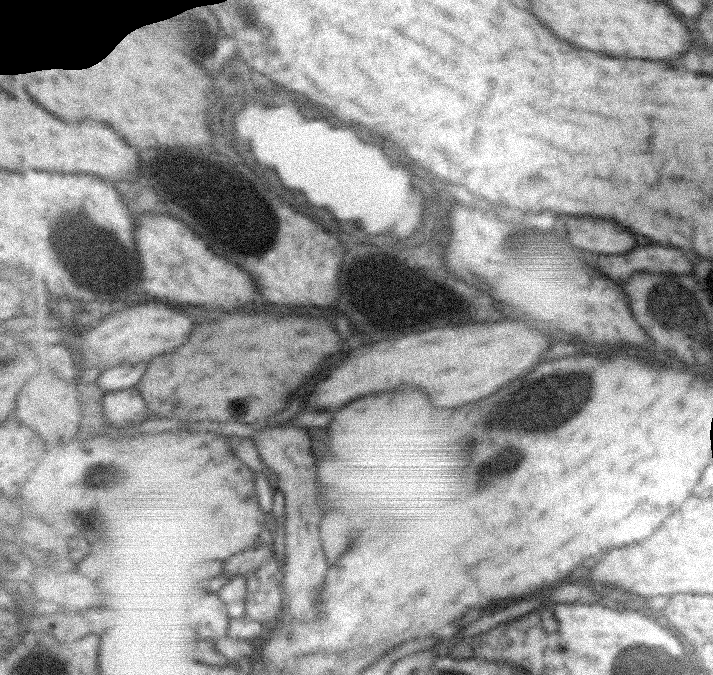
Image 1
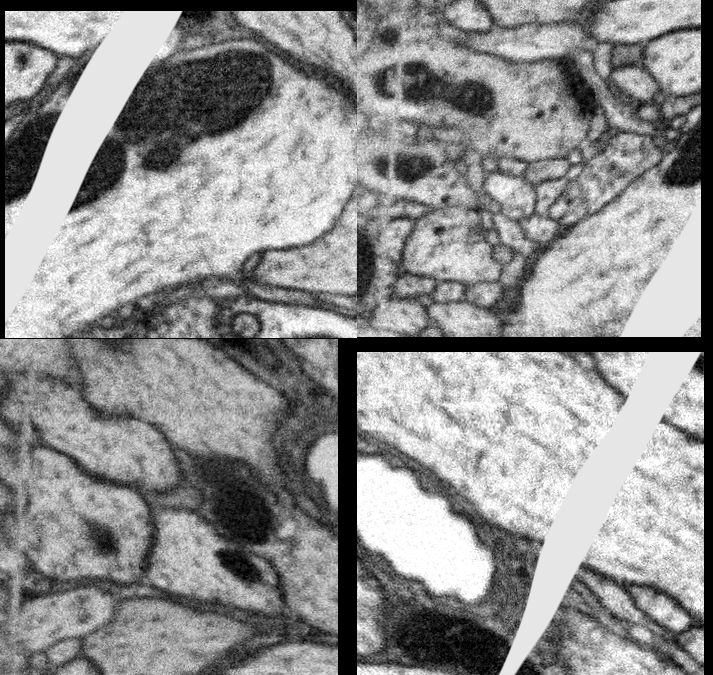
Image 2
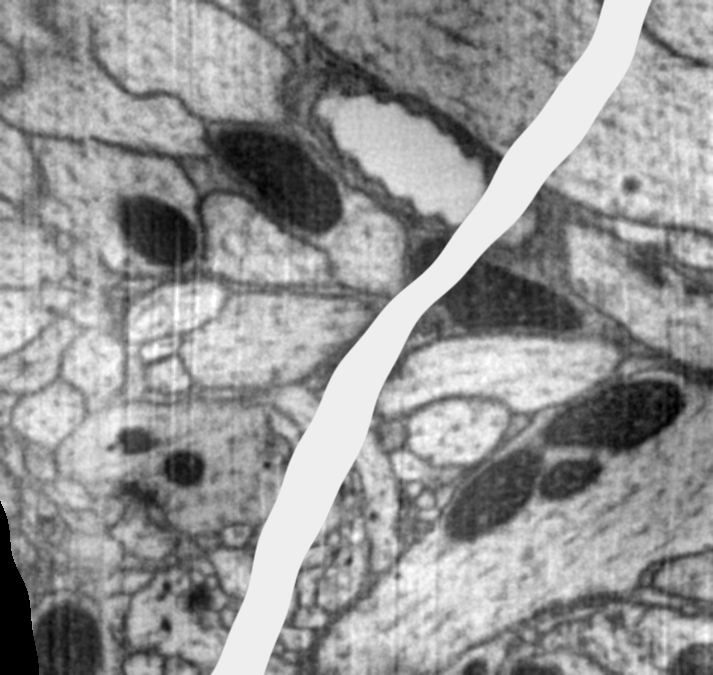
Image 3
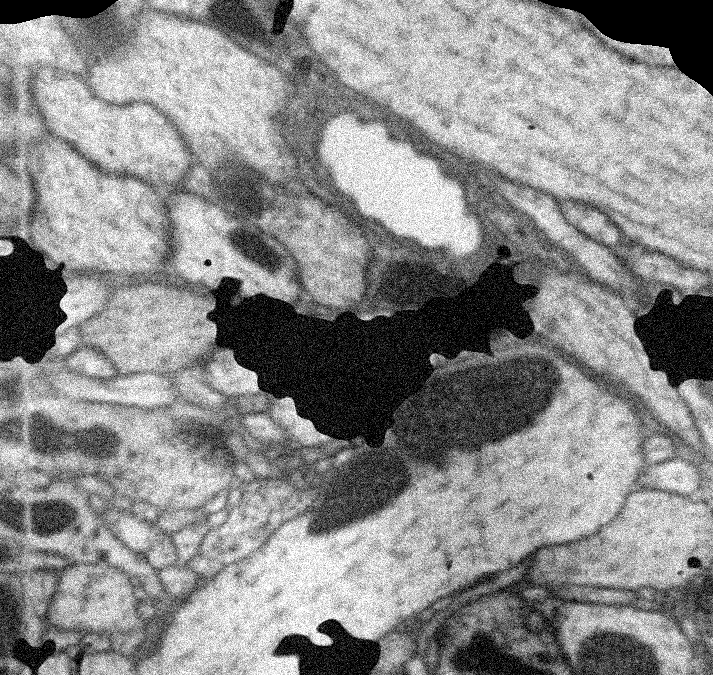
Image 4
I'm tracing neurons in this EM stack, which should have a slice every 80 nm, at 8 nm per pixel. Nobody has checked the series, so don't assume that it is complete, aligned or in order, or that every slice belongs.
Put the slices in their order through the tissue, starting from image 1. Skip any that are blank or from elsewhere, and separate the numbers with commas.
1, 3, 2, 4

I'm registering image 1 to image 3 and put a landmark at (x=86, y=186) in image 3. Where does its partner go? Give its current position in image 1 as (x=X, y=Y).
(x=28, y=221)

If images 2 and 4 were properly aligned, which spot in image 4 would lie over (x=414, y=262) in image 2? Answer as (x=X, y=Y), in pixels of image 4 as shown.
(x=61, y=618)

